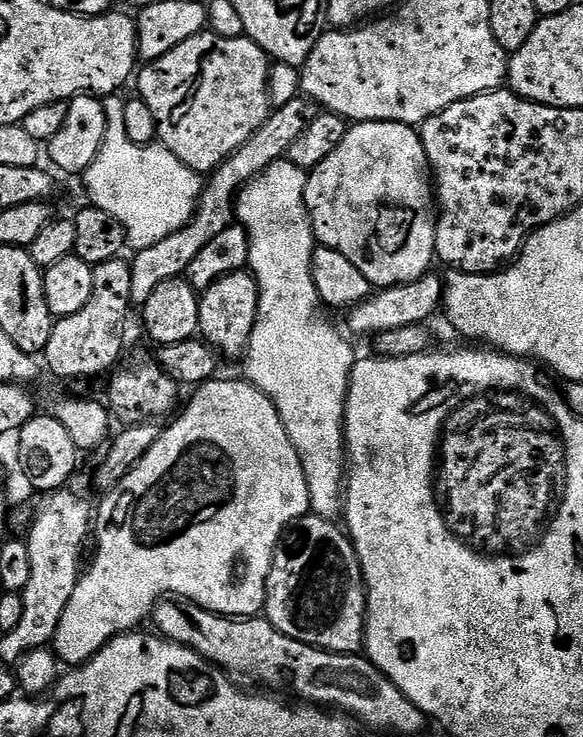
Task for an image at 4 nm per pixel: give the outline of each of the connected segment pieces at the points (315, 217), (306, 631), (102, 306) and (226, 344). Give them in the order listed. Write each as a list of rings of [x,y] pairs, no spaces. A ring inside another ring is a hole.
[[[366,120],[356,122],[349,127],[348,133],[338,142],[334,154],[326,158],[318,167],[308,172],[306,182],[306,194],[304,195],[304,205],[308,208],[308,217],[312,223],[312,234],[323,247],[330,250],[338,250],[345,258],[350,258],[362,274],[366,274],[368,281],[377,289],[394,288],[398,284],[412,284],[415,280],[421,280],[429,271],[428,268],[434,264],[436,256],[436,221],[438,219],[437,209],[434,207],[434,188],[430,183],[430,169],[428,166],[428,156],[424,152],[424,143],[420,140],[420,133],[413,125],[395,124],[394,122],[382,122],[381,120]]]
[[[315,514],[300,516],[294,523],[280,535],[280,541],[276,547],[276,553],[270,566],[270,574],[266,578],[266,594],[264,595],[263,615],[282,634],[294,638],[298,642],[306,642],[315,648],[321,648],[327,652],[342,652],[345,654],[356,654],[364,648],[364,626],[368,619],[368,594],[364,587],[364,575],[360,569],[360,563],[356,557],[356,547],[343,527],[335,528],[337,525],[331,520],[322,518]]]
[[[124,258],[107,260],[95,265],[92,273],[94,290],[90,294],[90,302],[86,302],[86,306],[82,306],[78,314],[59,317],[53,323],[50,342],[42,353],[46,368],[48,363],[48,368],[54,375],[65,376],[68,380],[100,376],[108,371],[111,373],[121,363],[119,360],[120,351],[124,348],[124,323],[128,320],[128,308],[133,307],[130,294],[132,265]]]
[[[241,270],[223,276],[200,296],[199,335],[216,349],[217,353],[240,356],[249,351],[252,331],[258,314],[260,288],[251,271]]]

